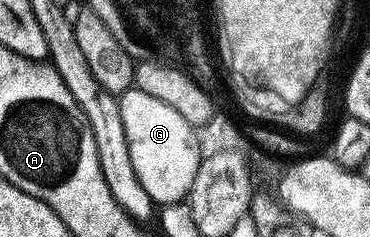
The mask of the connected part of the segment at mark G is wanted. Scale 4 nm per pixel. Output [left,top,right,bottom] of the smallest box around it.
[118,88,203,204]

